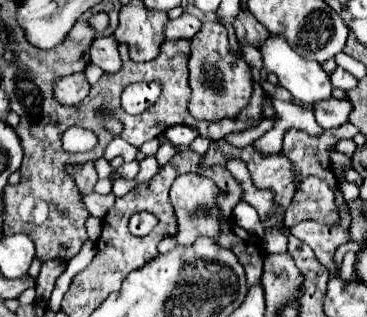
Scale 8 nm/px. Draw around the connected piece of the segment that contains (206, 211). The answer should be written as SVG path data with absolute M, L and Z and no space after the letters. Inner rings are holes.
M184 174L178 176L170 188L170 200L178 216L178 234L176 240L178 244L194 244L198 238L218 238L220 228L218 228L218 208L214 202L214 196L218 194L218 188L214 186L212 180L200 176L200 174Z

